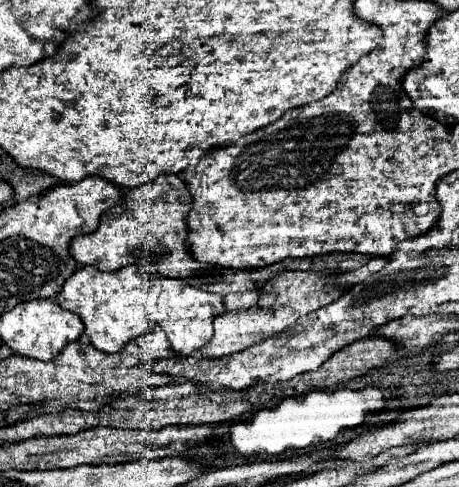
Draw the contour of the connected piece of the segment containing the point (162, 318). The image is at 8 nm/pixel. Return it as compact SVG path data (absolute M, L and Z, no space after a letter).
M92 265L82 267L66 279L62 291L56 295L56 303L82 319L84 333L98 351L118 353L138 335L162 329L170 349L182 357L196 353L212 337L214 317L226 311L220 295L190 287L182 279L166 279L158 273L142 275L136 265L110 273Z

